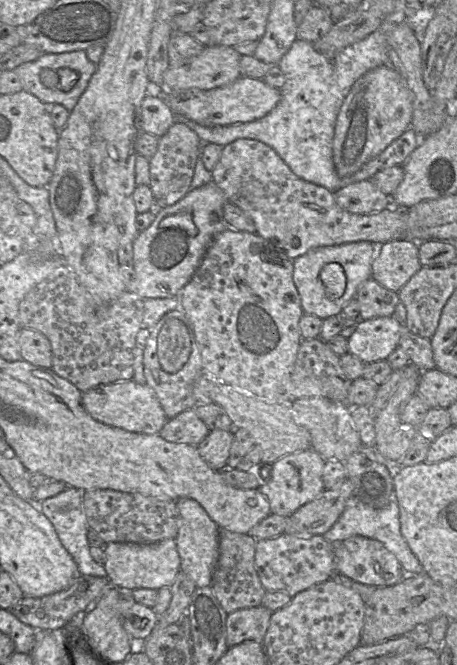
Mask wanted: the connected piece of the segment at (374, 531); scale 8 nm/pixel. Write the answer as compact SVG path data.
M355 496L351 497L342 515L330 530L323 534L323 537L333 543L354 536L363 536L382 542L397 557L406 575L417 575L424 572L420 561L401 534L400 512L397 500L393 500L385 508L375 509L364 504Z

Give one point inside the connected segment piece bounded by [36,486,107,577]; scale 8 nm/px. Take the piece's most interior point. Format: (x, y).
(66, 512)

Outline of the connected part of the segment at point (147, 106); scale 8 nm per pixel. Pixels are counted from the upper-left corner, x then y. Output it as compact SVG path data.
M149 93L141 105L142 130L158 138L165 135L177 121L177 117L159 94Z

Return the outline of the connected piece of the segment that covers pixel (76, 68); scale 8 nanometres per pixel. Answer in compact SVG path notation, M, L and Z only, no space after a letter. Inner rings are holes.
M84 50L65 52L61 54L42 54L33 62L28 62L16 67L13 72L22 82L23 90L35 96L45 105L61 105L71 113L82 94L85 92L97 65L92 63ZM77 76L75 86L68 92L61 91L64 85L72 85L71 80Z

